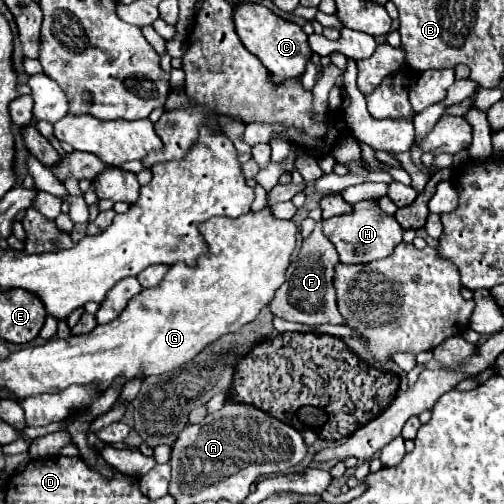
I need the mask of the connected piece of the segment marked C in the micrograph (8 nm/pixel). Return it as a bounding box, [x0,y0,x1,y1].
[234,2,312,82]

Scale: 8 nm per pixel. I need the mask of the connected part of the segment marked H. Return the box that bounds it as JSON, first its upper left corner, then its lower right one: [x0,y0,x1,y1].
[322,200,402,264]

